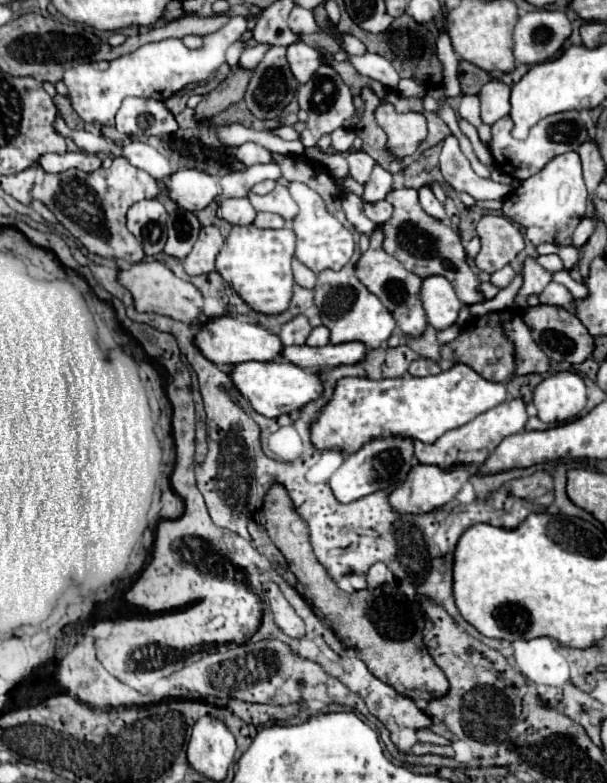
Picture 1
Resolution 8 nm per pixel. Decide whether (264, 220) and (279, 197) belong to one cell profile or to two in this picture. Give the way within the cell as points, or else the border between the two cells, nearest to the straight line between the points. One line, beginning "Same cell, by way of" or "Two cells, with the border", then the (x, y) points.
Two cells, with the border (258, 212), (269, 212), (281, 215), (281, 217), (284, 217), (286, 219), (286, 226)

